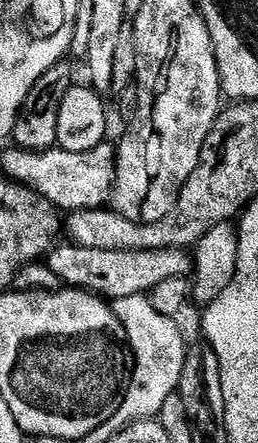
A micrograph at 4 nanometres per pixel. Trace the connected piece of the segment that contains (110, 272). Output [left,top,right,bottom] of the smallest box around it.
[44,242,194,302]

